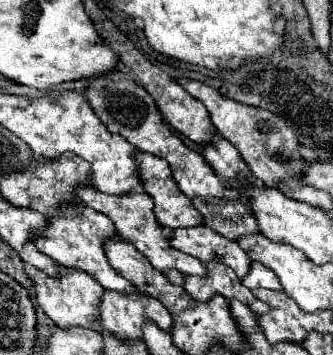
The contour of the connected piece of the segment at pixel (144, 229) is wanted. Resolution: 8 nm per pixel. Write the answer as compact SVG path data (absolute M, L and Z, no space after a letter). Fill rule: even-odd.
M80 186L80 190L76 190L76 196L86 206L90 206L92 210L106 214L114 222L118 236L122 240L134 244L136 250L142 252L152 262L152 266L156 270L160 270L164 274L168 270L178 270L180 274L186 274L186 276L206 276L204 262L172 248L170 238L164 234L162 226L158 224L158 220L154 216L154 200L146 192L132 192L132 194L126 194L126 196L112 196L112 194L104 194L104 192L100 192L96 188L90 188L90 186Z

